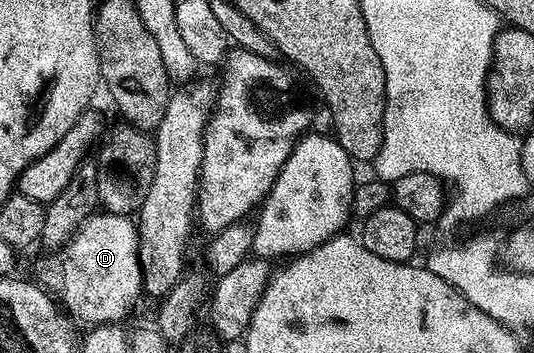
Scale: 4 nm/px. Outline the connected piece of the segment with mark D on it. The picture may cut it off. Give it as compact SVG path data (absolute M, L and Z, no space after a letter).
M109 213L90 215L78 226L70 242L61 248L60 254L62 259L54 253L51 259L42 263L43 269L50 271L45 286L51 292L58 291L61 306L85 325L118 323L137 305L138 298L143 298L138 229L131 216Z

